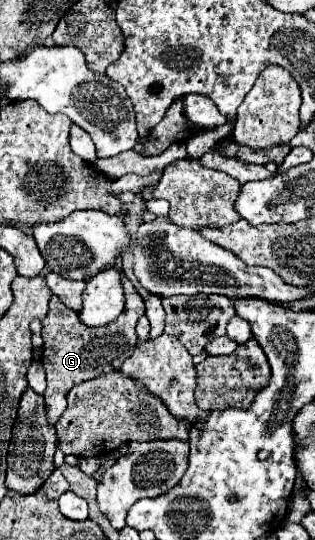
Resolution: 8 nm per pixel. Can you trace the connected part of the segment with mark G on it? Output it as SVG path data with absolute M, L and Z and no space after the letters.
M123 277L123 289L127 289L127 303L123 313L103 327L87 327L85 323L79 323L79 315L73 313L69 307L65 307L55 295L49 301L49 313L41 321L43 323L43 367L47 373L47 389L43 393L45 405L47 405L47 421L55 425L61 417L61 413L67 407L65 395L79 383L89 381L93 377L105 375L113 369L119 369L123 361L133 355L137 345L135 325L141 315L145 315L145 305L141 295L135 291L131 281Z

